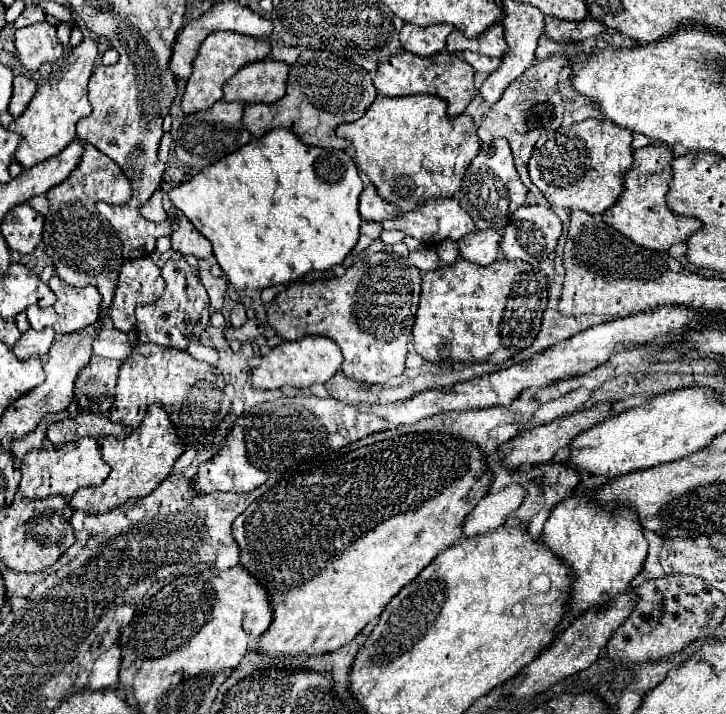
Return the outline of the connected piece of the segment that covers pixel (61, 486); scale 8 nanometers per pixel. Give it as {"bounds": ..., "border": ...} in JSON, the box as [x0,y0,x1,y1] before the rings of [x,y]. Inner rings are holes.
{"bounds":[20,438,108,500],"border":[[[80,438],[62,446],[60,450],[32,450],[22,460],[22,482],[20,494],[28,500],[44,500],[50,496],[64,496],[70,498],[72,492],[86,488],[86,486],[100,486],[106,480],[108,466],[100,456],[98,442],[94,438]]]}

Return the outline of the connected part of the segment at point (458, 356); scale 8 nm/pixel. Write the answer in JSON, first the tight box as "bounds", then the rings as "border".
{"bounds":[412,258,548,364],"border":[[[458,258],[452,266],[422,276],[422,296],[412,328],[414,348],[432,364],[502,364],[536,340],[546,292],[548,282],[528,262],[498,260],[482,268]]]}

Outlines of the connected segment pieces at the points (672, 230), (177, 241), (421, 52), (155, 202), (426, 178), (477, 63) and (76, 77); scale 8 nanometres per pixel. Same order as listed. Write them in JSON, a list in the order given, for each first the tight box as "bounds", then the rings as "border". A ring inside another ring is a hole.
[{"bounds":[602,144,702,250],"border":[[[650,144],[634,152],[634,164],[626,172],[624,178],[624,192],[618,202],[608,208],[602,214],[602,220],[624,234],[630,242],[636,246],[648,248],[648,250],[668,250],[676,242],[686,242],[696,230],[702,228],[700,220],[688,220],[672,214],[666,206],[666,192],[668,192],[668,182],[672,180],[672,170],[670,170],[670,160],[672,152],[666,146],[660,144]]]},{"bounds":[172,214,212,258],"border":[[[176,214],[178,228],[172,232],[172,250],[178,250],[182,254],[192,254],[196,258],[210,258],[212,256],[212,244],[208,238],[204,238],[184,214]]]},{"bounds":[400,24,454,56],"border":[[[404,24],[400,30],[402,48],[418,54],[418,56],[434,56],[442,52],[446,46],[446,36],[454,30],[450,24],[434,24],[430,28],[422,28],[416,24]]]},{"bounds":[140,188,168,222],"border":[[[160,188],[150,196],[150,200],[144,206],[140,206],[140,214],[146,220],[152,220],[152,222],[164,222],[164,220],[168,220],[166,210],[162,208],[162,190]]]},{"bounds":[336,94,480,212],"border":[[[378,94],[376,102],[366,110],[362,118],[358,118],[352,124],[340,124],[336,128],[336,134],[352,142],[352,146],[356,148],[354,162],[358,170],[362,170],[370,178],[370,182],[376,186],[378,194],[386,202],[392,202],[402,212],[416,210],[432,198],[452,198],[460,190],[468,162],[472,162],[472,158],[480,150],[480,138],[476,136],[472,118],[466,114],[460,114],[458,118],[448,118],[446,102],[430,94],[426,96],[416,94],[402,98],[390,98]]]},{"bounds":[464,52,500,74],"border":[[[464,52],[464,60],[466,60],[470,66],[474,66],[474,70],[486,72],[486,74],[490,74],[490,72],[494,72],[494,70],[500,68],[500,58],[482,56],[482,54],[478,54],[478,52]]]},{"bounds":[8,38,98,168],"border":[[[84,38],[82,44],[78,44],[72,52],[72,56],[50,74],[46,82],[38,86],[36,96],[28,104],[22,116],[18,116],[8,130],[22,134],[22,142],[18,144],[14,158],[24,166],[32,168],[38,162],[44,162],[56,154],[60,154],[70,142],[76,140],[76,122],[90,114],[90,102],[88,102],[88,80],[94,70],[94,62],[98,56],[98,40]]]}]

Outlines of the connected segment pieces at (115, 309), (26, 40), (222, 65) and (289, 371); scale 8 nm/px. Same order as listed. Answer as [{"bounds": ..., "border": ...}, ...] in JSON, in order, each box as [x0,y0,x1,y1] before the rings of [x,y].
[{"bounds":[110,256,166,332],"border":[[[150,256],[128,260],[118,276],[116,294],[110,306],[110,318],[114,328],[120,332],[130,332],[136,326],[134,308],[138,304],[156,302],[166,288],[160,268]]]},{"bounds":[14,22,62,72],"border":[[[36,22],[14,34],[18,58],[26,70],[36,72],[42,62],[56,62],[62,56],[62,42],[56,38],[56,26]]]},{"bounds":[182,32,270,114],"border":[[[212,32],[208,38],[202,42],[200,52],[194,60],[194,72],[186,84],[186,92],[182,98],[182,110],[186,114],[198,112],[198,110],[208,110],[214,102],[222,98],[222,86],[224,82],[234,76],[242,66],[250,62],[258,62],[270,56],[270,44],[264,38],[252,38],[244,36],[238,32]]]},{"bounds":[252,336,342,390],"border":[[[304,336],[302,340],[296,342],[282,342],[274,346],[262,362],[252,370],[252,386],[254,388],[264,388],[264,390],[276,390],[282,386],[294,386],[294,388],[308,388],[314,382],[328,382],[340,368],[342,364],[342,354],[340,348],[324,336]]]}]

